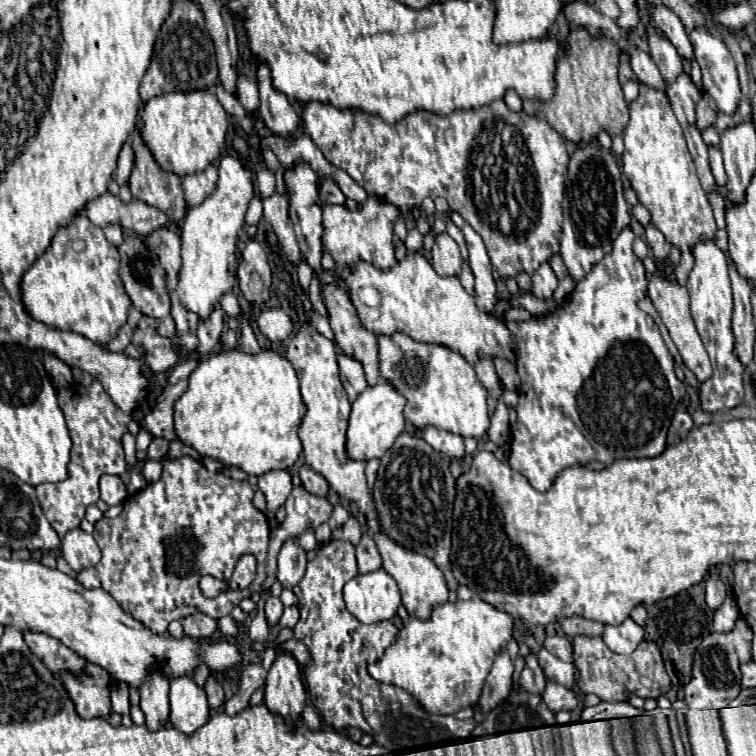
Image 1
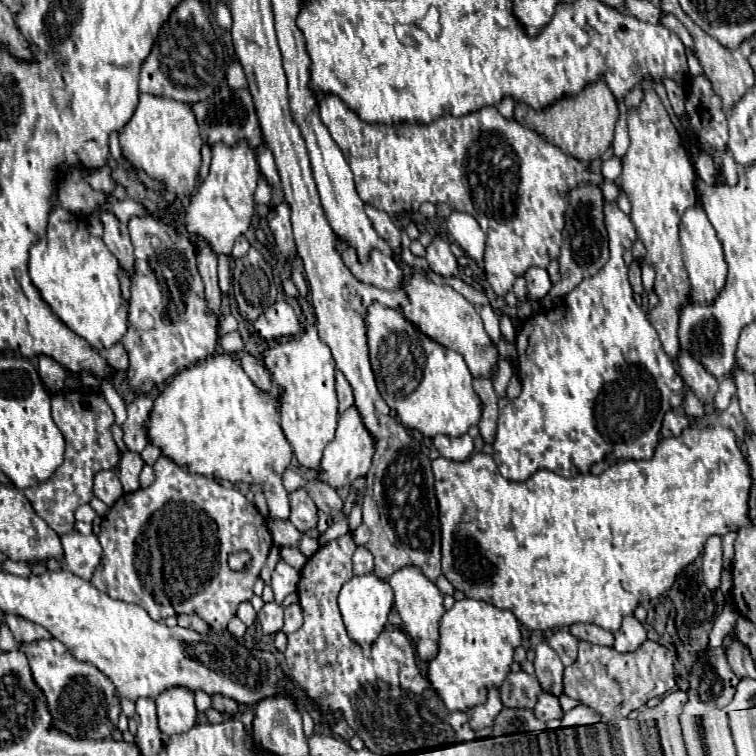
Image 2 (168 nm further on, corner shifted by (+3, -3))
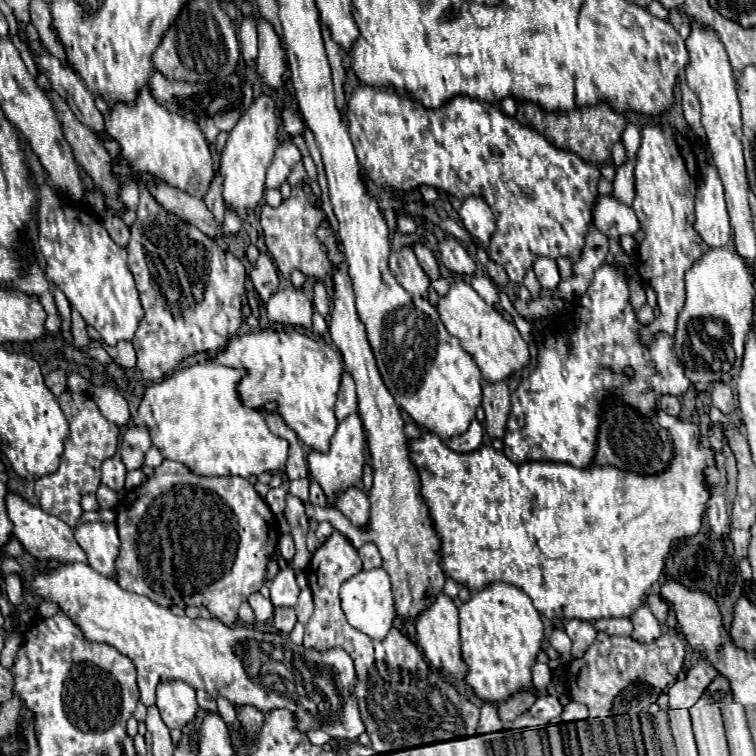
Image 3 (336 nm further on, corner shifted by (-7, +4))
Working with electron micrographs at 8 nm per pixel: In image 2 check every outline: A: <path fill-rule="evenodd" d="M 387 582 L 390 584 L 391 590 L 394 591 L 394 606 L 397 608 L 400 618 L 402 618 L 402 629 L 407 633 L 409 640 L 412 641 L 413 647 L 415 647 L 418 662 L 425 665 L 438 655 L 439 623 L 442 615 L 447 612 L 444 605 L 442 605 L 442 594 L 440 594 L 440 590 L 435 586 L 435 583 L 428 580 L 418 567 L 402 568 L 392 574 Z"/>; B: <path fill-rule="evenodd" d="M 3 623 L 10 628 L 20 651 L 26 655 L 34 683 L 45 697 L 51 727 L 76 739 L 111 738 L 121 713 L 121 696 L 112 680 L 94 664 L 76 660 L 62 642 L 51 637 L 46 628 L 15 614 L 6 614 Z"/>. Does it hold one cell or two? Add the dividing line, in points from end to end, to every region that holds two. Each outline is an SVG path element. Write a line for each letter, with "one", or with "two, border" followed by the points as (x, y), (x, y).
A: one
B: two, border (50, 637), (38, 638), (34, 641), (19, 644)

